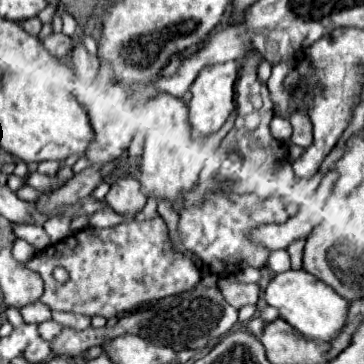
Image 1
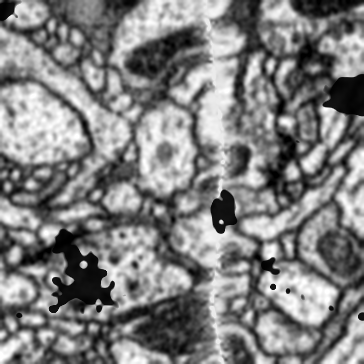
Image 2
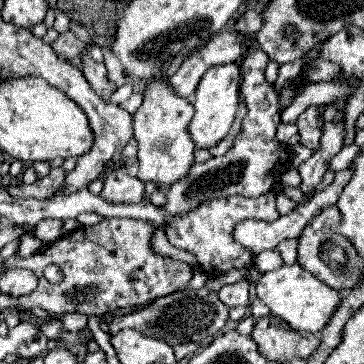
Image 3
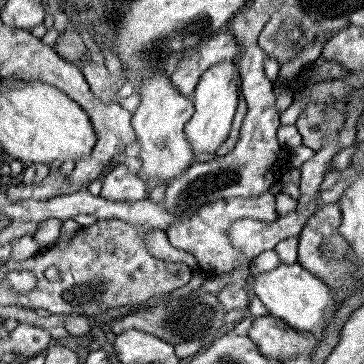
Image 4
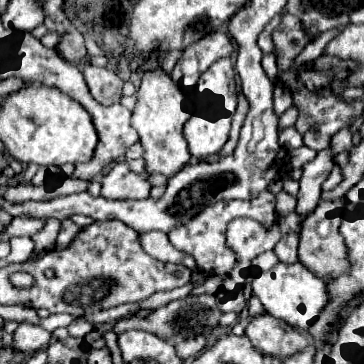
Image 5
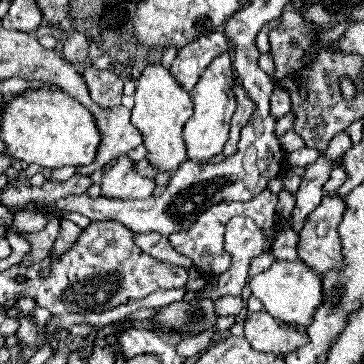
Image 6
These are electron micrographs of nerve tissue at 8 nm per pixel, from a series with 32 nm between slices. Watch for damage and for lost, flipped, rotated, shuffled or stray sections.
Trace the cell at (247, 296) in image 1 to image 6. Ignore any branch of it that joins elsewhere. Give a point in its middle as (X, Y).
(228, 305)

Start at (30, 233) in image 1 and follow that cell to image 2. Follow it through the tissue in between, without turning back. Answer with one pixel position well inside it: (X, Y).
(27, 239)

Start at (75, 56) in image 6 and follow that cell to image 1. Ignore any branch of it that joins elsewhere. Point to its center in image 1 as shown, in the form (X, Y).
(58, 45)

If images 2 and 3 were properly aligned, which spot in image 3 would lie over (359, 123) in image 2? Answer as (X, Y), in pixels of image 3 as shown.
(359, 130)

